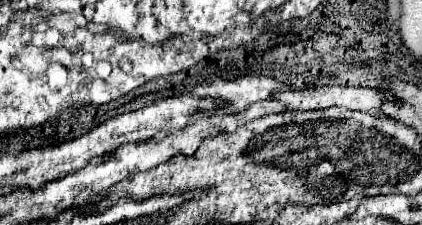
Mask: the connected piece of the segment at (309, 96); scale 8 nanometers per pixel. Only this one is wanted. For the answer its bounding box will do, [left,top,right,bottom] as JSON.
[275,87,395,117]

